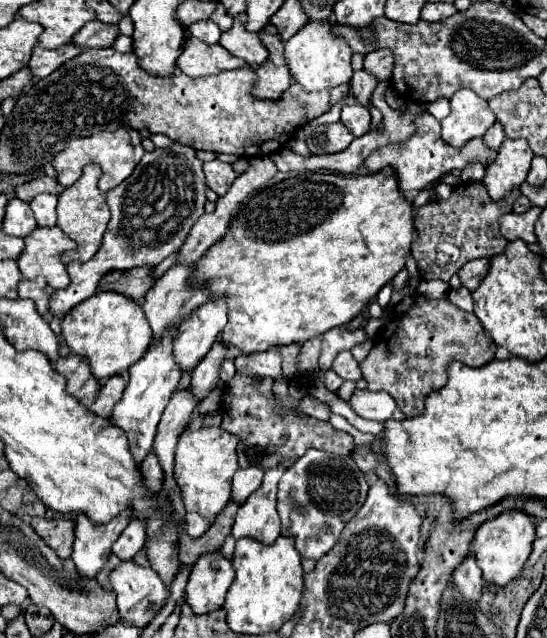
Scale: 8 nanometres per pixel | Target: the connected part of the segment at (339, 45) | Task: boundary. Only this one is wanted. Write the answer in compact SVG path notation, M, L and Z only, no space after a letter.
M306 23L306 27L288 39L284 57L292 75L292 83L302 85L304 91L332 89L336 85L348 83L354 73L350 65L352 51L342 39L336 39L332 35L332 23Z

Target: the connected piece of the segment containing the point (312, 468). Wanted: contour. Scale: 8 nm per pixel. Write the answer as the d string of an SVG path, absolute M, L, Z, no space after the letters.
M308 449L280 479L278 483L278 513L282 519L282 537L292 537L296 541L296 549L300 557L318 561L322 555L326 555L334 543L338 541L344 525L358 513L358 509L364 505L368 493L368 481L364 473L360 473L358 465L352 457L344 455L332 455L318 449Z

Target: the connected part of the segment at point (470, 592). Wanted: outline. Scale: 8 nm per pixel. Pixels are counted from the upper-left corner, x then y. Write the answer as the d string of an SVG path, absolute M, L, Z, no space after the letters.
M472 557L464 559L464 563L454 571L452 581L466 599L470 599L470 601L480 599L480 595L482 595L482 575L480 575L480 567L476 565L476 561Z

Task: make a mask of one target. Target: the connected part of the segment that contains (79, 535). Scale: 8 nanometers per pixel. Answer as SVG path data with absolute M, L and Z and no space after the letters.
M130 509L122 511L120 515L116 515L116 519L108 521L104 525L92 523L86 513L76 515L76 541L74 541L72 559L74 559L80 575L96 577L96 573L108 561L112 543L126 529L130 519L132 519Z

